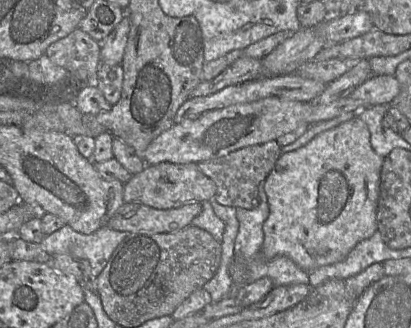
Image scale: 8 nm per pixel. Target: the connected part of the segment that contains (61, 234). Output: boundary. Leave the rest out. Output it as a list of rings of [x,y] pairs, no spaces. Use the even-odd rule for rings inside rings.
[[[65,224],[53,233],[45,235],[40,245],[51,257],[66,254],[75,260],[87,259],[93,275],[97,277],[128,233],[130,232],[104,226],[91,234],[84,234]]]

